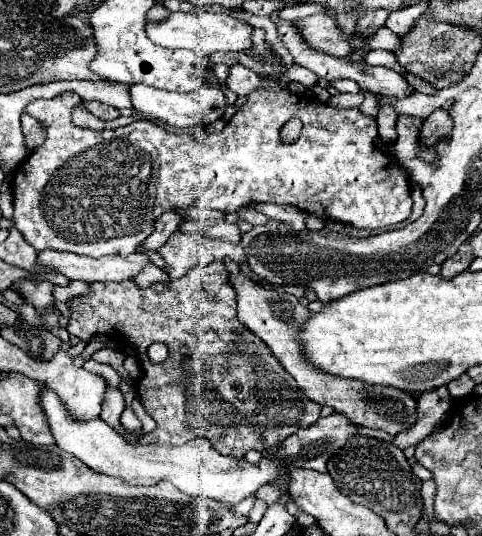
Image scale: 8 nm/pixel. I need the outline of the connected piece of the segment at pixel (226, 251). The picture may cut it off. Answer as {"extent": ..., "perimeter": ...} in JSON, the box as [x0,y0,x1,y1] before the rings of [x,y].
{"extent":[157,232,245,276],"perimeter":[[[175,232],[157,252],[165,260],[165,272],[171,276],[189,270],[193,264],[209,264],[213,260],[223,260],[225,256],[229,256],[237,264],[245,262],[245,254],[239,244],[235,246],[215,238],[209,240],[209,236],[203,232]]]}

